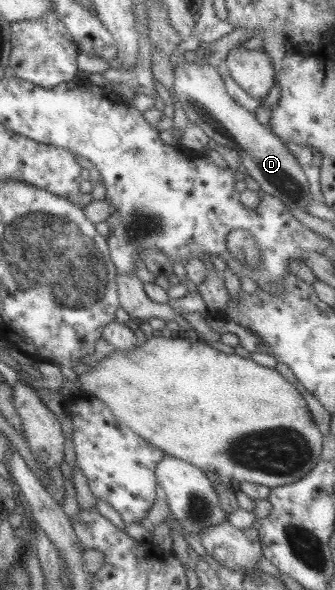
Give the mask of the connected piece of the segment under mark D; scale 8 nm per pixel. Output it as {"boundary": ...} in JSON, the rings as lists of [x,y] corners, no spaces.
{"boundary":[[[181,55],[179,57],[176,66],[172,67],[174,83],[171,84],[171,89],[174,90],[176,100],[180,103],[189,124],[198,125],[209,139],[237,151],[242,164],[245,164],[248,169],[247,175],[256,181],[265,195],[270,195],[282,201],[286,206],[305,211],[306,203],[309,200],[307,197],[309,183],[297,159],[294,159],[294,156],[288,151],[286,144],[277,135],[274,135],[269,127],[261,125],[251,110],[238,105],[226,93],[223,79],[220,78],[217,68],[212,67],[205,60],[199,63],[196,61],[185,62]]]}

